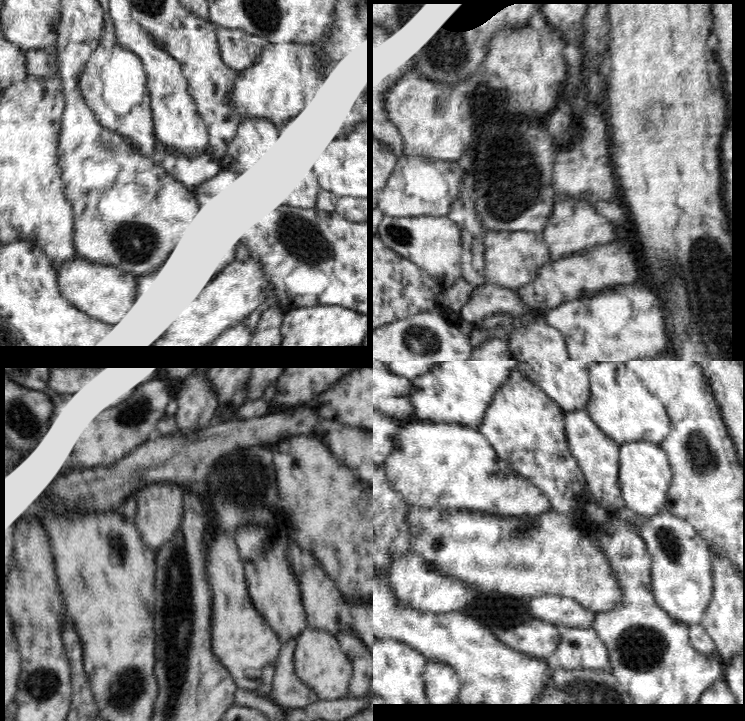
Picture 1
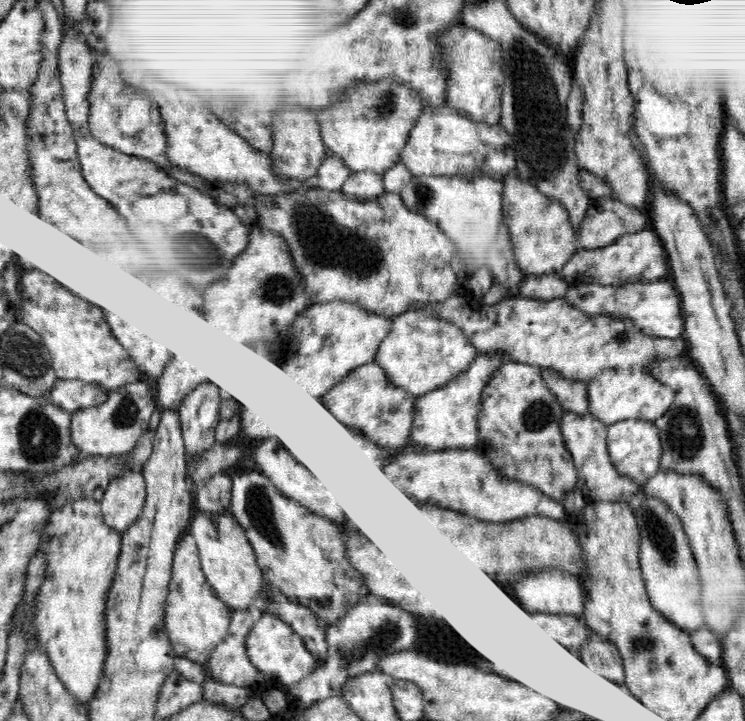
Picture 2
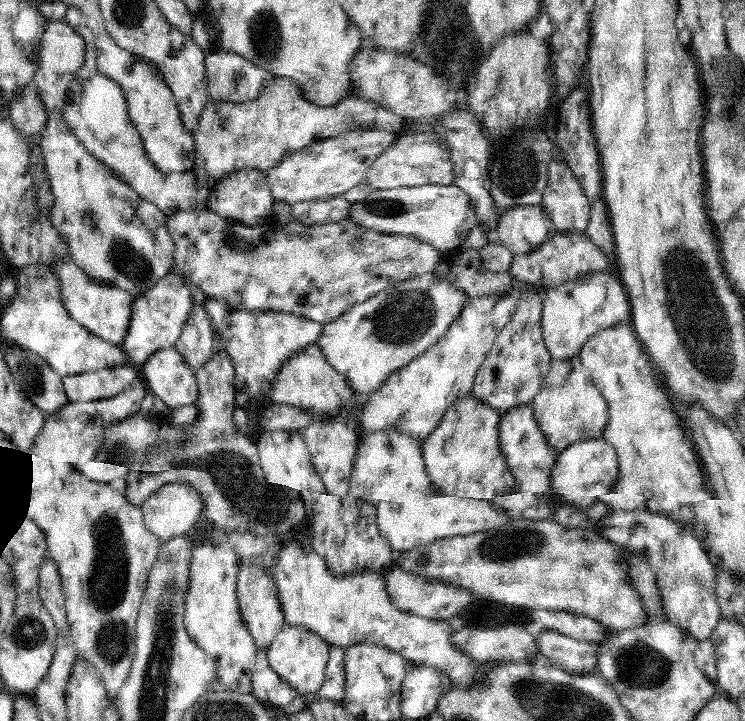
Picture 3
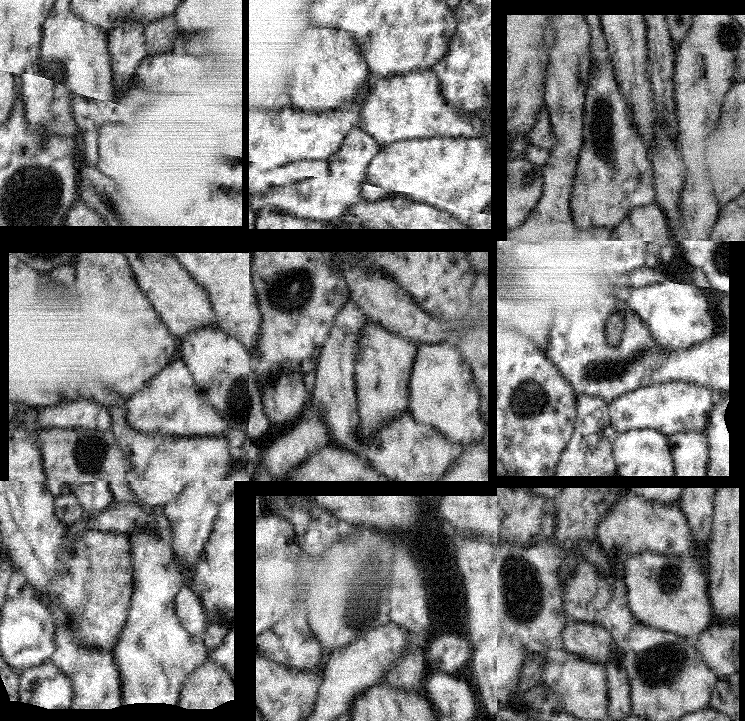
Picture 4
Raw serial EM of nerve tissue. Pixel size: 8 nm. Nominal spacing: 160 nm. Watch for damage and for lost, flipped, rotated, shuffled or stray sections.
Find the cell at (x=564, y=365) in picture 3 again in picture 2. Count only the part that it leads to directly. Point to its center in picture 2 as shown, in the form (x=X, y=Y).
(x=625, y=393)

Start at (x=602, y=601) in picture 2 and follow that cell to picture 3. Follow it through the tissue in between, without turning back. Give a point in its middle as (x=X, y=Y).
(x=655, y=670)

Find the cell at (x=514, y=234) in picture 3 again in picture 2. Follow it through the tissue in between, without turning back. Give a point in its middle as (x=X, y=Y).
(x=542, y=236)

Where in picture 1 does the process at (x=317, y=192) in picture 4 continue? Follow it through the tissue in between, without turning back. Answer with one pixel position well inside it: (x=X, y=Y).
(x=355, y=210)

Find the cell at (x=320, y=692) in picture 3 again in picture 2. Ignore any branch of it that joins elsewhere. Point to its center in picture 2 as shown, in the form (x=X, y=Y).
(x=307, y=625)

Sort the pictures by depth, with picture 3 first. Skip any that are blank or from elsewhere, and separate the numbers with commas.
3, 1, 2, 4

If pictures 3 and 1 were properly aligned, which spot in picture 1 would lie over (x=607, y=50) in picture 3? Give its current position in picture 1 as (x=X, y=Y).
(x=629, y=68)

